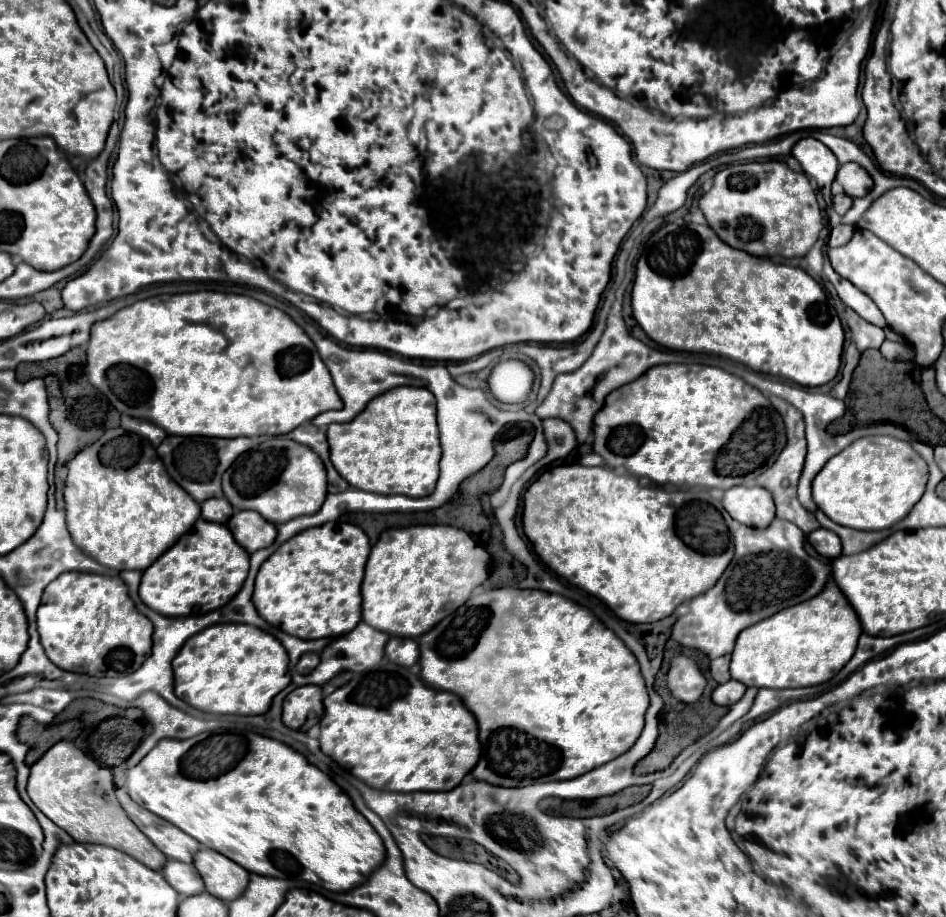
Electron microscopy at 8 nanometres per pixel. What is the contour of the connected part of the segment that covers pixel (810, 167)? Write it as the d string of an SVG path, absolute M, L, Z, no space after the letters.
M812 137L800 139L794 145L792 155L798 159L804 173L816 179L820 189L830 187L830 183L834 181L836 171L838 171L838 161L832 155L832 151L828 151L828 147L824 147L824 143L816 141Z

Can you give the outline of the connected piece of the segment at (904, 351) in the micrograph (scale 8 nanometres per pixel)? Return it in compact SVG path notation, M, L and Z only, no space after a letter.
M884 341L880 347L880 353L884 359L888 361L912 361L912 351L908 345L904 343L896 343L896 341Z

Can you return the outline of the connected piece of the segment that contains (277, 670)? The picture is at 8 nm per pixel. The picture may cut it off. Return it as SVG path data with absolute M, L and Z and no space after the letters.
M224 623L212 625L196 635L192 635L178 655L172 661L174 669L174 693L184 699L198 711L214 713L214 715L262 715L268 711L272 699L288 687L290 671L288 671L288 655L282 643L258 627L240 625L240 623Z

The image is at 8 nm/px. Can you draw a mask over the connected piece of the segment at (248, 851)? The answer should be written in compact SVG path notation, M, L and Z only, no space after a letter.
M220 733L206 739L162 739L136 767L128 769L126 789L140 807L176 825L204 847L220 851L250 873L300 879L344 893L364 883L384 863L386 851L380 835L354 809L350 797L326 773L310 765L302 753L270 737Z

